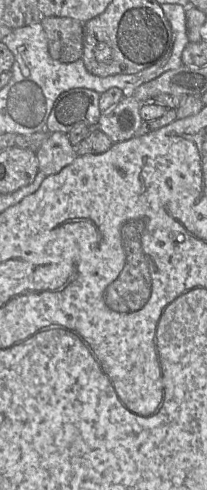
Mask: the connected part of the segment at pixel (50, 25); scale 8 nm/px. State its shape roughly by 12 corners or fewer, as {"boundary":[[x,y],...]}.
{"boundary":[[42,17],[50,56],[83,56],[84,23]]}

